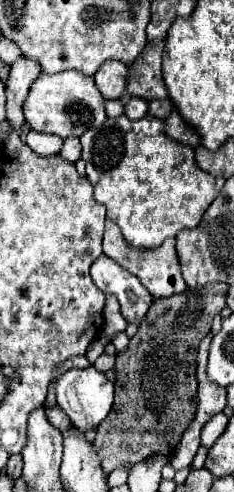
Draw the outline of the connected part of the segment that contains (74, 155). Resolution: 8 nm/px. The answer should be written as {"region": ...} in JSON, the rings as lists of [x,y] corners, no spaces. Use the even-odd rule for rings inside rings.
{"region":[[[70,137],[64,141],[62,149],[60,149],[60,155],[66,159],[66,161],[78,161],[80,159],[80,141],[76,137]]]}

